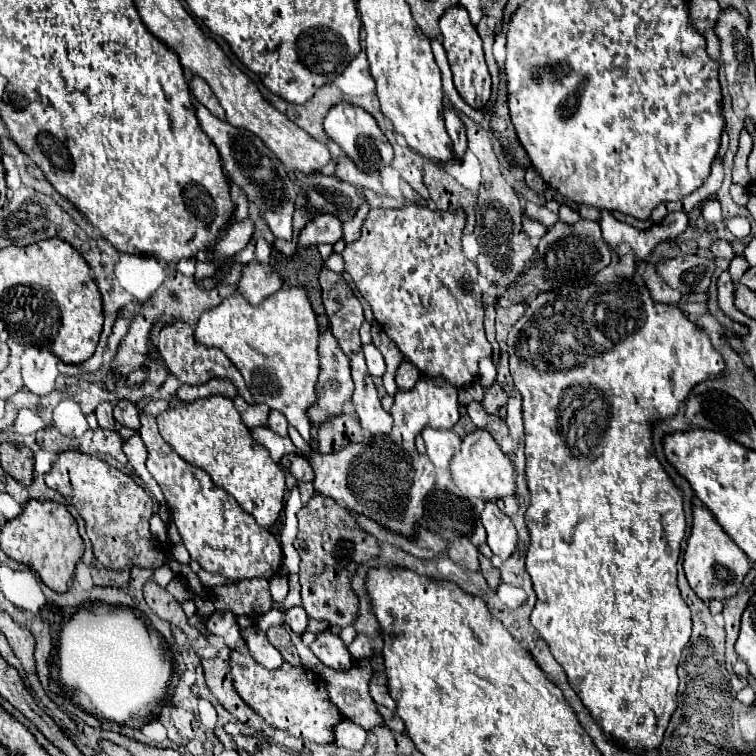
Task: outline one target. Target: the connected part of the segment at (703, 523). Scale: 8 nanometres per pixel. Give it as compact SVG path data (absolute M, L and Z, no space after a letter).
M694 506L692 532L684 552L684 572L690 588L702 600L712 600L712 598L724 600L734 596L740 590L744 576L750 572L748 556L734 544L734 540L716 522L714 514L704 506Z

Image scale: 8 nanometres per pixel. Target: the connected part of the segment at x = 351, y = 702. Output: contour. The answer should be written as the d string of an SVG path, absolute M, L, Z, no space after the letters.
M282 624L282 627L288 630L293 644L296 646L300 658L302 658L302 664L304 664L306 668L316 670L316 672L324 678L324 682L328 684L328 696L332 698L332 702L342 710L342 714L344 714L348 720L360 724L364 730L372 730L372 728L376 728L376 726L386 726L382 714L378 712L376 702L372 700L372 696L370 696L370 692L368 692L368 682L370 682L370 676L372 676L372 668L370 668L370 662L368 662L368 660L356 662L350 670L336 672L336 670L326 668L324 664L316 662L316 656L310 654L310 648L301 642L299 636L294 634L287 624Z

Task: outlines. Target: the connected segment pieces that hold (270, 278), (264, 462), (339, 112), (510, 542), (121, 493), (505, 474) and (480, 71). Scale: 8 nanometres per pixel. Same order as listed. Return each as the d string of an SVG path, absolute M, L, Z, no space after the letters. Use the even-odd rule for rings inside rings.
M252 260L248 266L242 268L238 292L250 304L260 304L264 298L268 298L270 294L280 290L280 286L282 286L282 278L270 264Z
M218 394L198 398L194 402L164 410L156 416L156 422L160 428L160 436L186 462L206 470L212 476L214 484L232 494L236 502L240 502L240 506L250 512L262 528L270 528L278 520L284 506L282 498L286 492L284 472L270 458L268 450L252 438L250 428L242 424L242 418L232 400Z
M342 102L342 104L336 104L334 108L330 108L330 112L324 118L324 130L344 150L344 154L356 162L356 166L360 170L380 170L384 166L390 166L390 162L394 158L392 146L386 144L388 140L382 134L382 130L378 128L376 120L360 106Z
M486 502L486 508L480 518L486 528L486 534L488 534L486 542L492 554L498 556L502 562L508 560L518 542L518 532L512 520L506 514L502 514L494 502Z
M74 450L60 452L52 470L46 474L46 484L72 500L74 508L86 522L86 532L94 548L94 556L106 568L132 568L142 566L156 570L166 562L166 554L148 530L152 516L152 500L140 484L128 474L110 466L106 460Z
M476 430L462 438L462 450L452 458L450 472L454 484L460 488L462 496L466 498L482 498L482 500L500 500L508 494L516 494L516 480L514 480L514 464L510 458L500 450L496 440L482 430Z
M462 6L450 8L442 14L440 20L440 30L442 30L442 44L450 62L450 70L454 74L454 86L458 94L464 98L466 104L470 104L476 110L482 110L492 94L492 84L490 84L490 72L484 62L484 52L482 52L482 40L478 32L474 30L468 12Z

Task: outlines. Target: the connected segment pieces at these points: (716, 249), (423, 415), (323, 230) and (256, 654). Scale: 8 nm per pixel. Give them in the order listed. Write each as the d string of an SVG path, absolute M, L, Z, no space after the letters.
M725 240L714 241L711 244L710 250L715 258L725 258L731 260L735 256L730 243Z
M420 378L412 390L398 390L396 392L390 414L394 418L392 432L382 436L380 442L368 442L368 448L366 448L366 442L356 442L356 444L348 444L346 448L340 448L338 452L332 452L332 454L314 454L294 426L290 426L288 432L290 432L294 446L312 456L312 468L316 474L316 478L314 478L316 490L320 490L324 496L332 496L336 500L342 500L350 512L354 512L358 516L366 516L366 518L374 520L376 524L392 530L394 534L402 534L402 536L412 540L416 536L418 520L424 516L424 498L432 490L434 478L436 478L434 464L430 462L427 455L421 455L417 451L416 446L414 446L414 438L426 426L440 430L440 428L452 428L458 422L460 412L458 412L456 388L442 378Z
M320 214L316 216L300 234L298 246L318 246L318 244L336 244L342 238L342 220L338 216Z
M252 624L248 628L242 628L242 636L246 640L246 646L250 650L250 656L256 662L260 662L268 670L280 668L280 664L284 662L282 660L282 654L268 642L264 630L260 630L256 624Z

